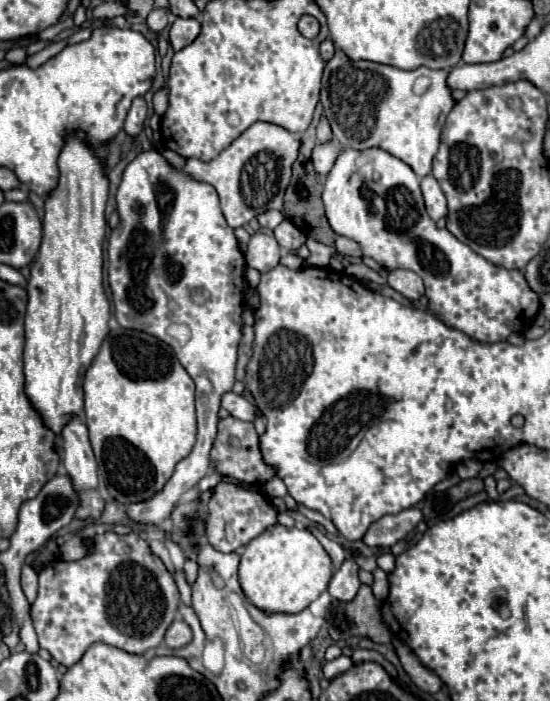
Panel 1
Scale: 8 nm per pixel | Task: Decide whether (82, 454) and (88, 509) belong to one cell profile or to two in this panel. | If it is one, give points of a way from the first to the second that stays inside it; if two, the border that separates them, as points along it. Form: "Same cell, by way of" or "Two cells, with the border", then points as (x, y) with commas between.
Same cell, by way of (84, 481)

